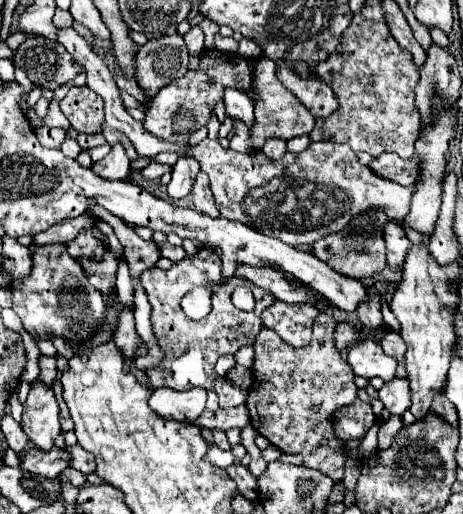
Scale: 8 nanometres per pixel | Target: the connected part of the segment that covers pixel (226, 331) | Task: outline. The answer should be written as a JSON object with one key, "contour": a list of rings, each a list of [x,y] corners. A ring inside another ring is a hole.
{"contour":[[[201,247],[195,255],[187,255],[183,261],[173,263],[171,269],[147,269],[141,275],[141,283],[147,291],[149,303],[151,303],[151,323],[153,323],[153,333],[165,351],[165,359],[159,367],[153,367],[147,371],[149,383],[169,383],[173,389],[191,389],[191,387],[203,387],[203,389],[213,389],[219,395],[219,405],[229,409],[245,403],[247,391],[235,387],[233,383],[227,383],[225,377],[219,377],[215,373],[215,363],[221,355],[225,353],[237,353],[245,345],[253,345],[255,337],[261,329],[261,313],[271,307],[277,299],[263,291],[261,287],[255,287],[249,279],[243,277],[231,277],[225,285],[215,289],[215,299],[213,299],[213,309],[211,313],[201,319],[193,321],[189,319],[183,309],[181,309],[181,299],[195,287],[195,285],[205,285],[209,281],[217,281],[221,277],[221,257],[211,251],[209,247]],[[237,285],[245,285],[253,291],[257,307],[253,311],[241,311],[231,303],[231,293]]]}

